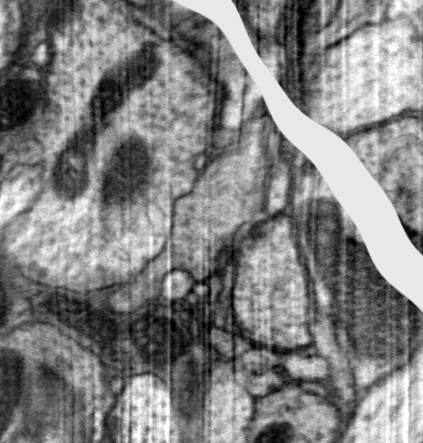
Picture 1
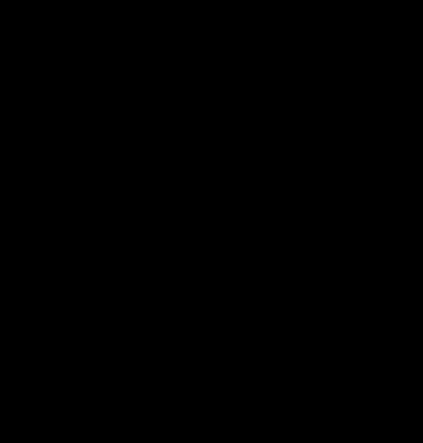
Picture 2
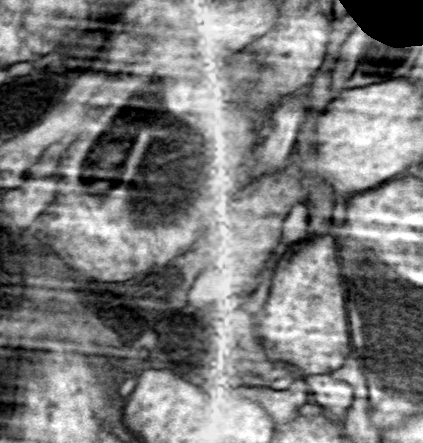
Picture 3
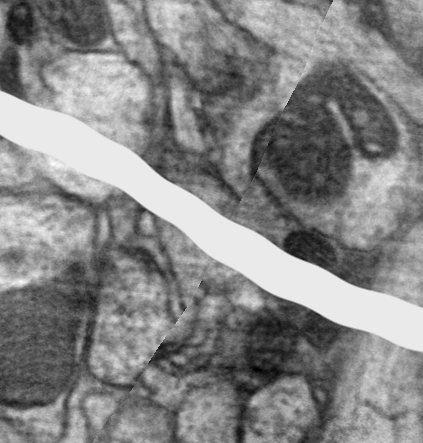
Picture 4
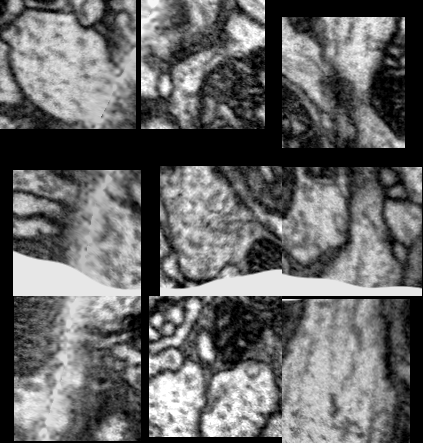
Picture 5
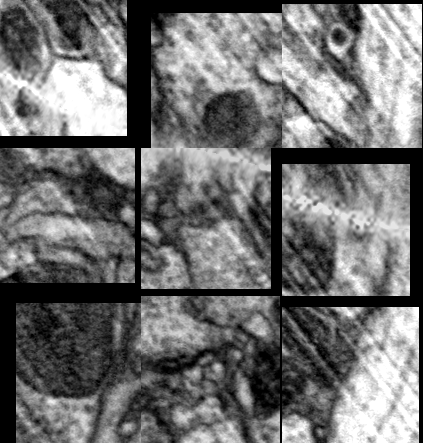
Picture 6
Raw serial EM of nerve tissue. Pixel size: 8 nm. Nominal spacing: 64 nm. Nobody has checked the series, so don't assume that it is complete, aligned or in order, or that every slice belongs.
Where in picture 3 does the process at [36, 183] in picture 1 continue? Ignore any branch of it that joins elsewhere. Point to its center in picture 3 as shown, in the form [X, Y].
[24, 203]

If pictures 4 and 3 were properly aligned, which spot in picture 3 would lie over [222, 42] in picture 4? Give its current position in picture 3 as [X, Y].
[243, 73]

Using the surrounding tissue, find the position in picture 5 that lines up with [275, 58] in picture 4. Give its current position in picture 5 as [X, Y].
[225, 0]

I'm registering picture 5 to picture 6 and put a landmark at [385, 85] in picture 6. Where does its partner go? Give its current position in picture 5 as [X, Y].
[338, 35]

